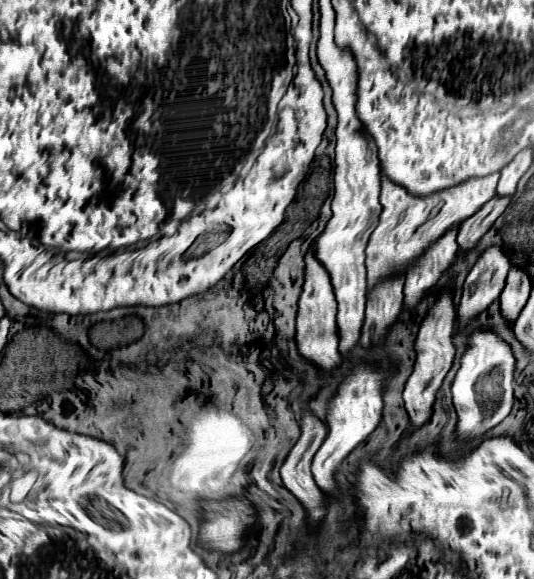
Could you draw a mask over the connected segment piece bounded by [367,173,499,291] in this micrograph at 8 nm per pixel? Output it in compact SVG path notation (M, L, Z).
M499 173L481 179L471 179L463 185L419 199L409 195L403 187L391 183L387 177L383 177L381 189L383 213L367 245L367 283L369 283L367 289L371 291L375 285L383 283L389 277L405 275L409 267L437 241L437 237L443 237L443 233L447 233L453 227L459 227L465 221L465 217L475 215L477 209L495 195L497 181Z

